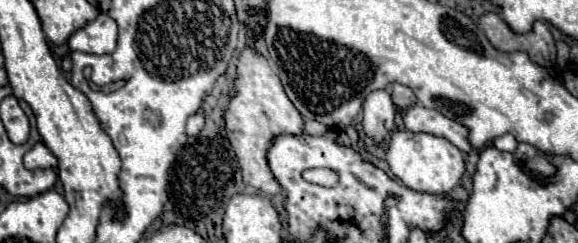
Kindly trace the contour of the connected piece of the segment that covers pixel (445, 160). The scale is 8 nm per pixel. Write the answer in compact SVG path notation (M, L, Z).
M401 130L391 134L391 144L387 148L387 162L393 174L411 190L427 192L427 194L449 194L465 174L465 154L453 146L449 140L431 136L431 134L415 134L409 130Z

